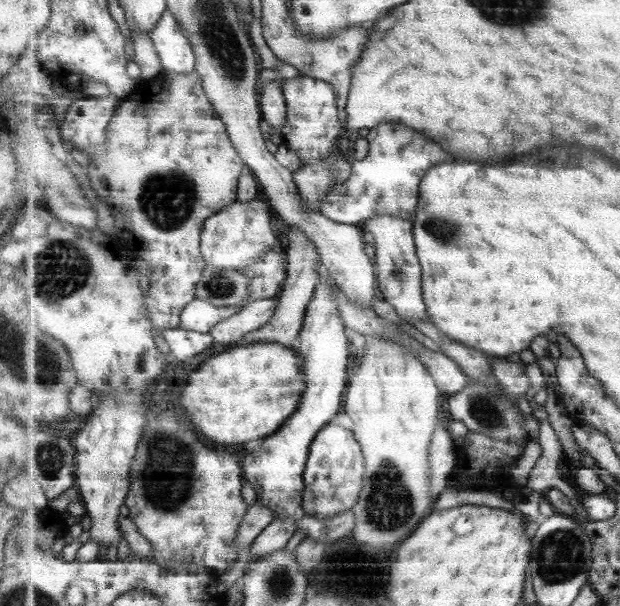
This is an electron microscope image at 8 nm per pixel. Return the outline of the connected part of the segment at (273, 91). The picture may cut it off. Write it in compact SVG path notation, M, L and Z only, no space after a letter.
M278 80L269 81L262 85L261 110L263 119L278 130L286 125L288 108L285 100L283 86Z

